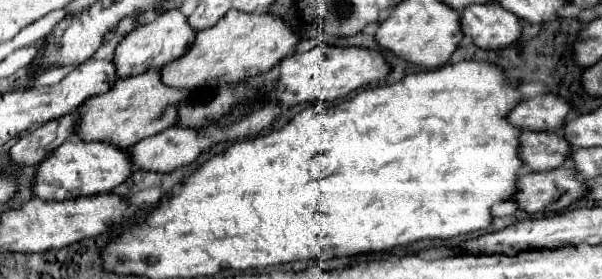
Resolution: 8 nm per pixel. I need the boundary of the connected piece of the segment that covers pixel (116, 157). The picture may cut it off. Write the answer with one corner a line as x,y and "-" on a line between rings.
69,139
55,153
45,159
37,171
37,179
33,183
33,193
39,199
53,201
53,199
75,199
83,195
107,193
113,191
117,185
127,181
137,167
133,165
129,149
113,145
109,141
83,141
83,139

